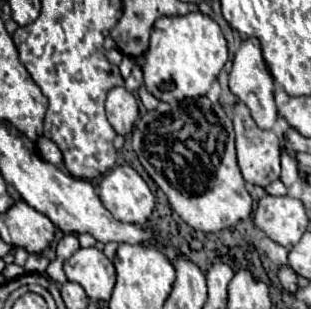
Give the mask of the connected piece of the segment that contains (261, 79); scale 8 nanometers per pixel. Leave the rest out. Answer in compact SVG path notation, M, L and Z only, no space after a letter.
M258 38L244 40L240 50L236 52L234 66L232 66L232 72L230 72L230 90L236 94L236 98L240 102L244 102L250 108L252 118L260 128L272 128L274 126L274 122L280 116L278 108L276 108L276 102L274 102L274 78L266 68Z

